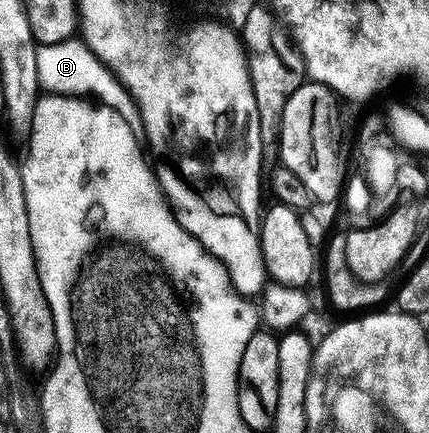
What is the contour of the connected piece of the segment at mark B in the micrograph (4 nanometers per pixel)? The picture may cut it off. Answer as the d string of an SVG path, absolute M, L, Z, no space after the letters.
M72 36L63 42L40 45L36 49L36 54L37 76L39 85L44 91L68 96L90 96L119 113L129 124L129 132L133 132L136 136L143 134L141 114L137 104L131 99L131 93L119 83L115 73L88 48L86 42Z

